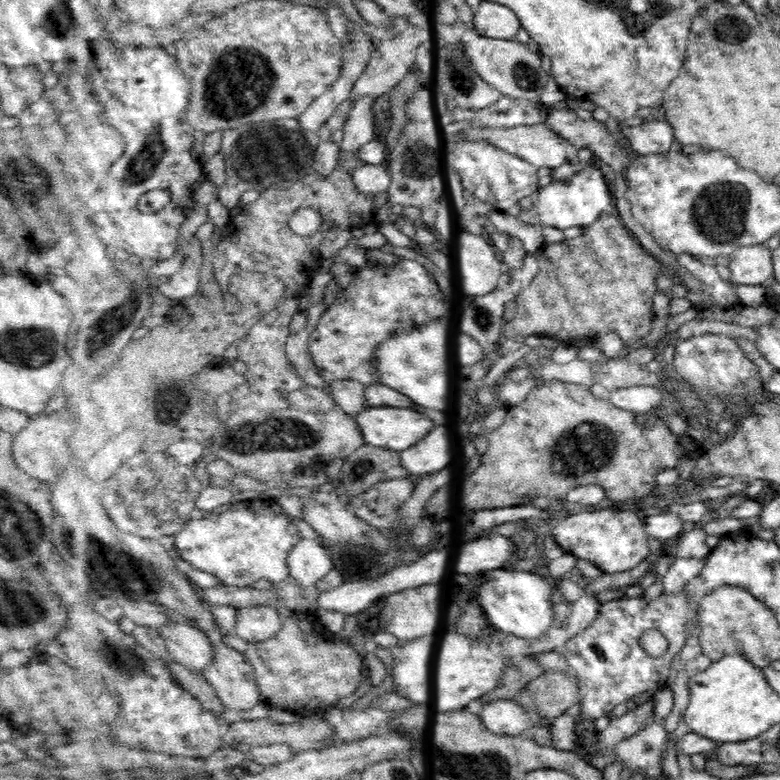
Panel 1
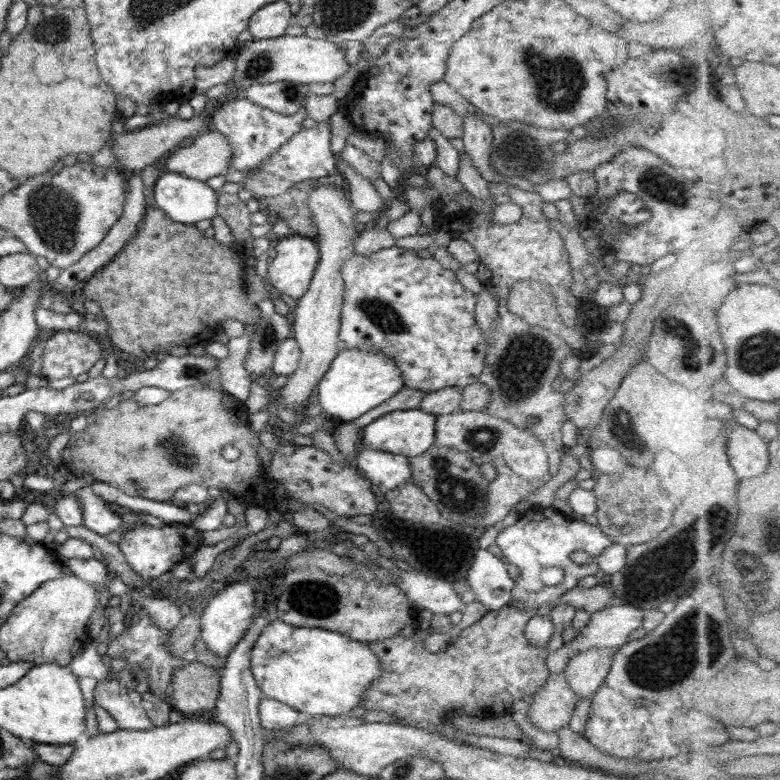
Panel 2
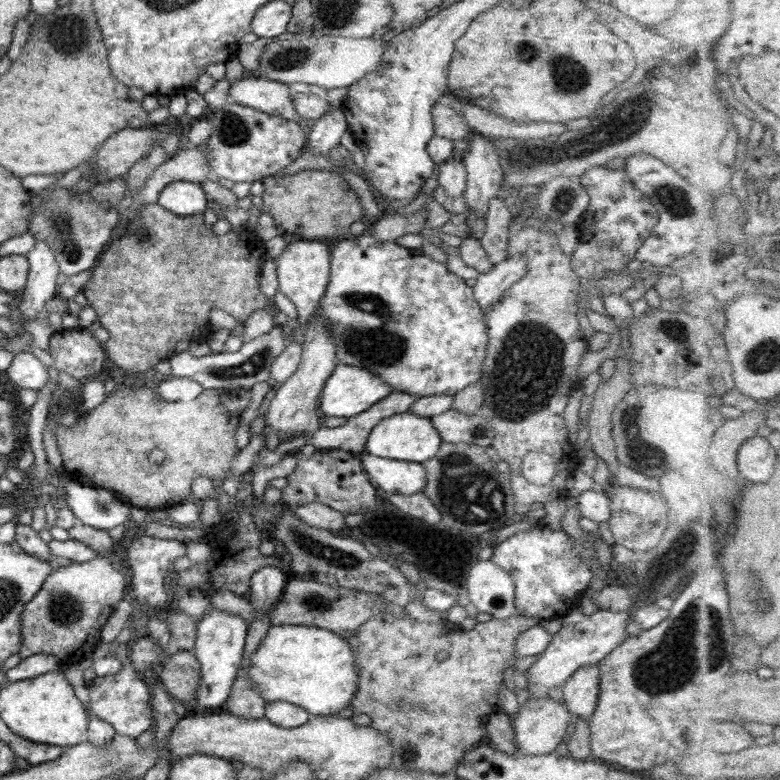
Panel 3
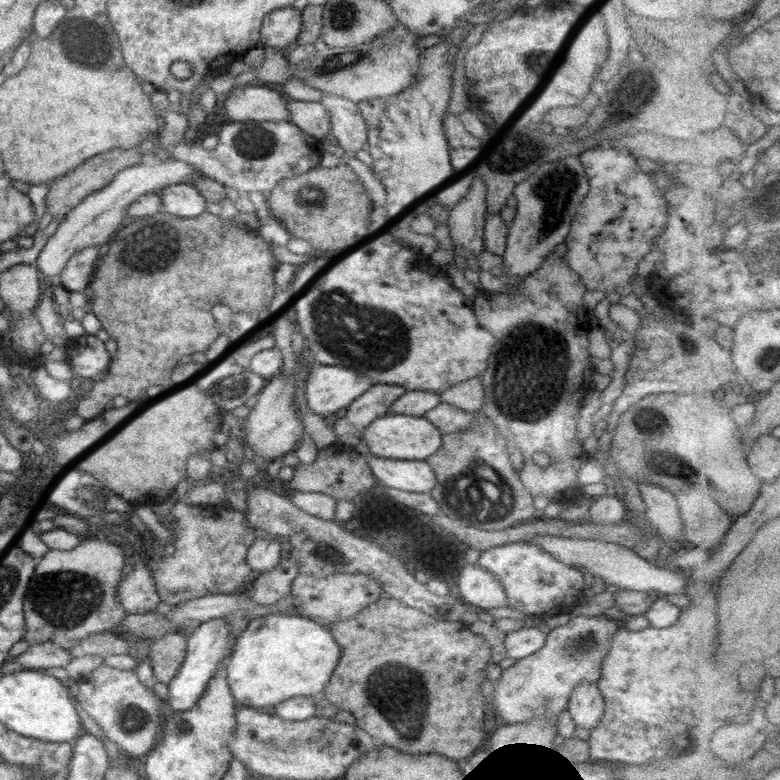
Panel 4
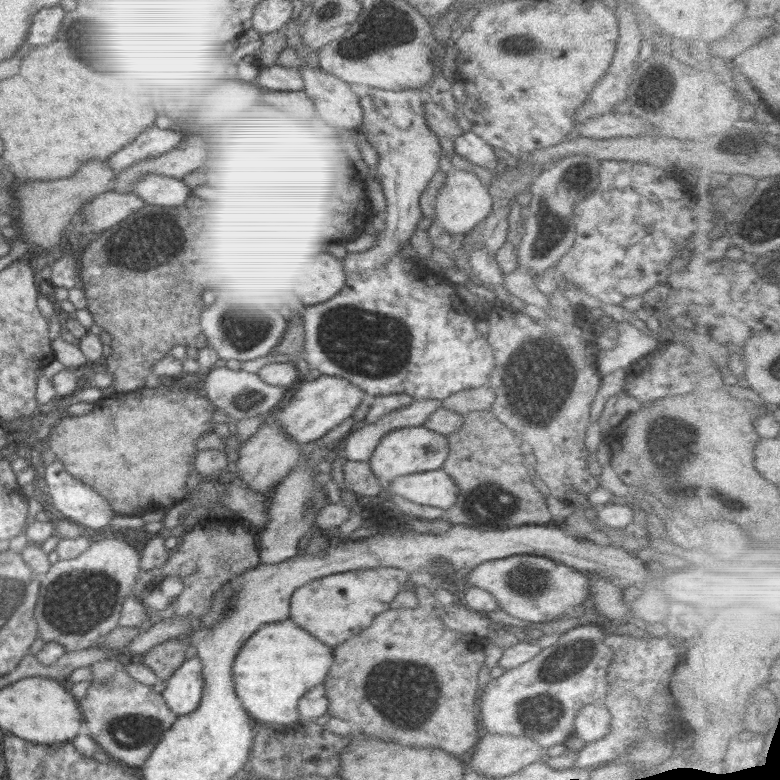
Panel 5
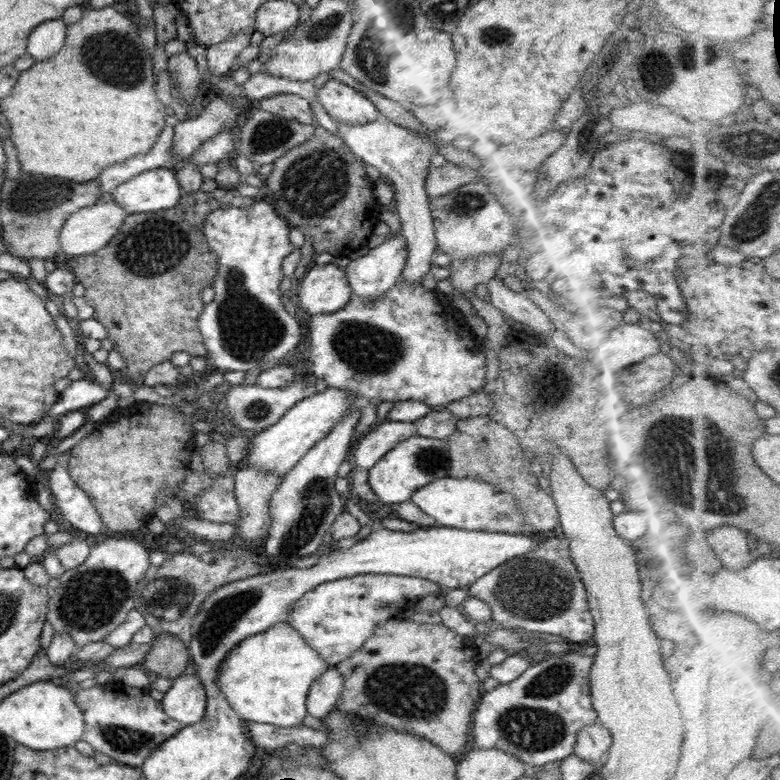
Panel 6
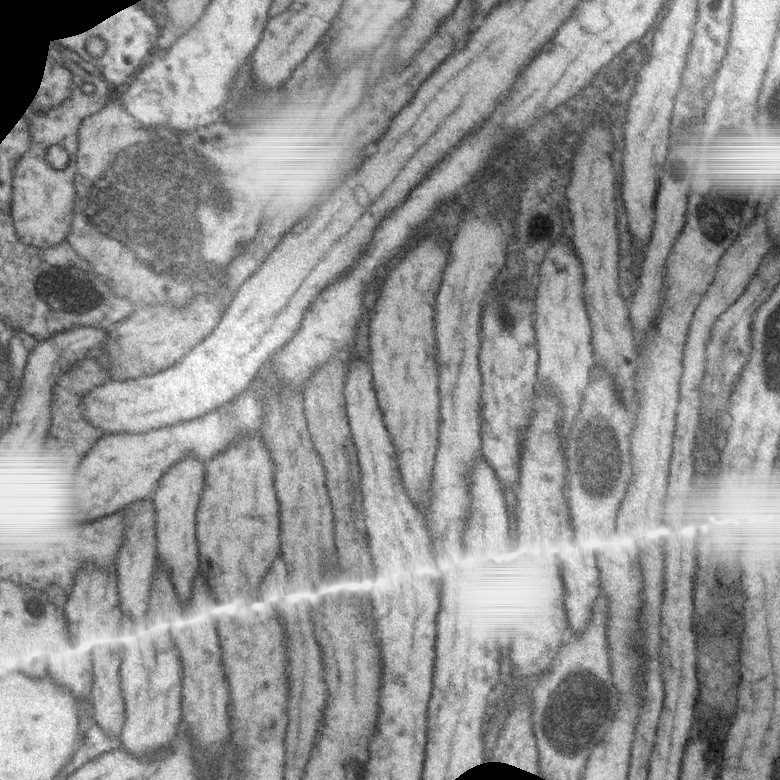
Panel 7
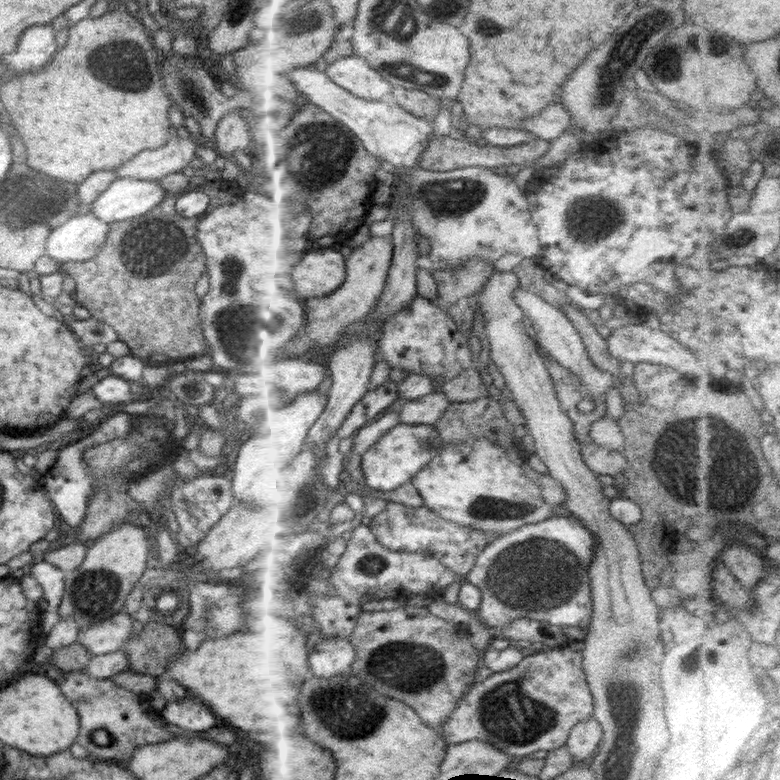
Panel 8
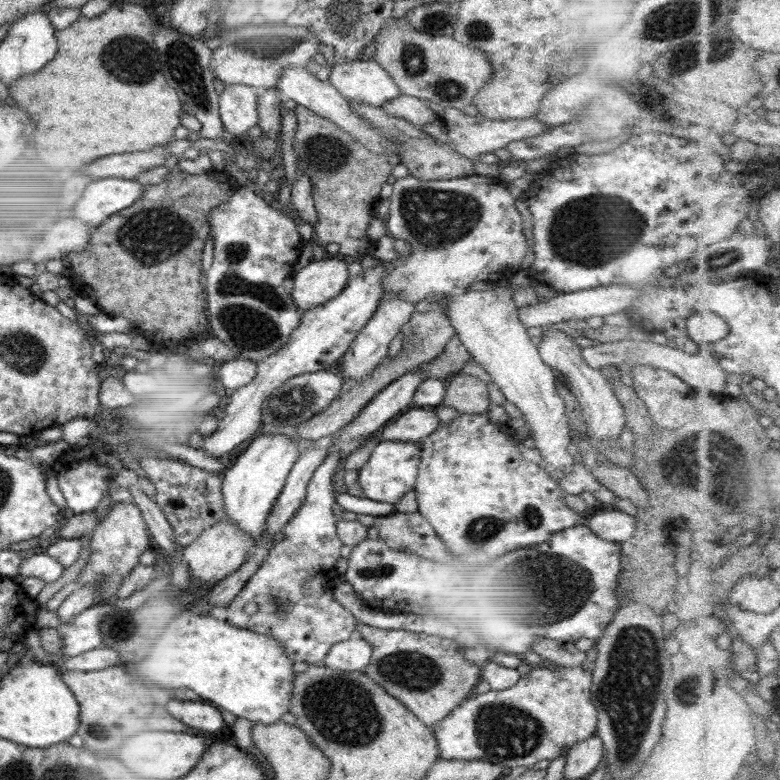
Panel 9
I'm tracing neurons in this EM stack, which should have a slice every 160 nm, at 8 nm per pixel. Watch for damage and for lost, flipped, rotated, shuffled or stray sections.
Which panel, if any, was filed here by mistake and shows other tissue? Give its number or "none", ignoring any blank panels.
7

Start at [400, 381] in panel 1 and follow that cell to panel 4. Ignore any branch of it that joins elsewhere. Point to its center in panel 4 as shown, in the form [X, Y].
[329, 388]

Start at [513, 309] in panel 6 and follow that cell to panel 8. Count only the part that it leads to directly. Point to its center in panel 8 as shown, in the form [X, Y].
[555, 336]

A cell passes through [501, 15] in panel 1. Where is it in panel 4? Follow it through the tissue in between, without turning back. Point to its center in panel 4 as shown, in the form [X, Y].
[280, 28]

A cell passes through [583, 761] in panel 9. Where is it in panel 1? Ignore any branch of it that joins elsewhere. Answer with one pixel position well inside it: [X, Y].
[191, 647]

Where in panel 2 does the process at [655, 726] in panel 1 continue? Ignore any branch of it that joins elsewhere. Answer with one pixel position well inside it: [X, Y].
[129, 758]

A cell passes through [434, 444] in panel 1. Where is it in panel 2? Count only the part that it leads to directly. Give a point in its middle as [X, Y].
[384, 471]

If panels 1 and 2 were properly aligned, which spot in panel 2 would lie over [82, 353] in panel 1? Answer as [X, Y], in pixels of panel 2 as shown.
[702, 353]

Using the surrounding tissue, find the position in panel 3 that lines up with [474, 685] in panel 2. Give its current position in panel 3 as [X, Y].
[474, 685]

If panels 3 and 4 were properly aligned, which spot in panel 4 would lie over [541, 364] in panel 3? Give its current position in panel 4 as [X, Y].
[537, 360]

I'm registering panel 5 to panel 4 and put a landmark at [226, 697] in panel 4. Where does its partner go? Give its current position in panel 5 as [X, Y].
[232, 703]

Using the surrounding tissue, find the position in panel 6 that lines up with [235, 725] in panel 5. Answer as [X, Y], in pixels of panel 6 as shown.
[239, 732]

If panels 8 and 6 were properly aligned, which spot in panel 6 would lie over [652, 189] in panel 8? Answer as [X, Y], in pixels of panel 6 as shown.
[648, 192]

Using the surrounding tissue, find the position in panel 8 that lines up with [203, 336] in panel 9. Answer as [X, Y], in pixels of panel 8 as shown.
[203, 346]

